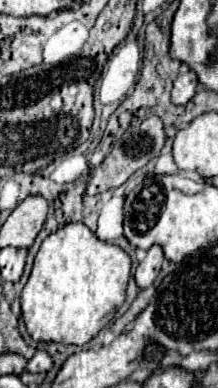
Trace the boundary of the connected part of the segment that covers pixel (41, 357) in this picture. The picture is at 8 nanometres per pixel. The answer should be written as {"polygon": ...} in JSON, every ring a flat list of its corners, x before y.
{"polygon":[[38,350,30,360,28,360,28,370,30,372,48,372,52,368,52,358,48,352,42,352]]}

